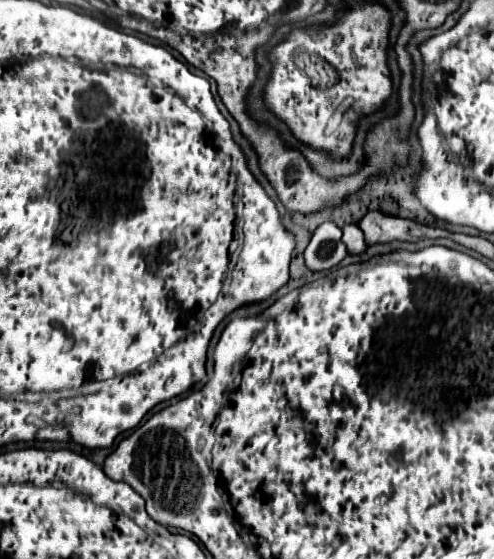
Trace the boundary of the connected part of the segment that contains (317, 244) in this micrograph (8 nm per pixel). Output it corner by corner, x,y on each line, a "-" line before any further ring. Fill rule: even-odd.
331,221
319,225
303,257
305,257
305,265
311,271
327,271
339,265
347,257
347,249
341,241
341,229

